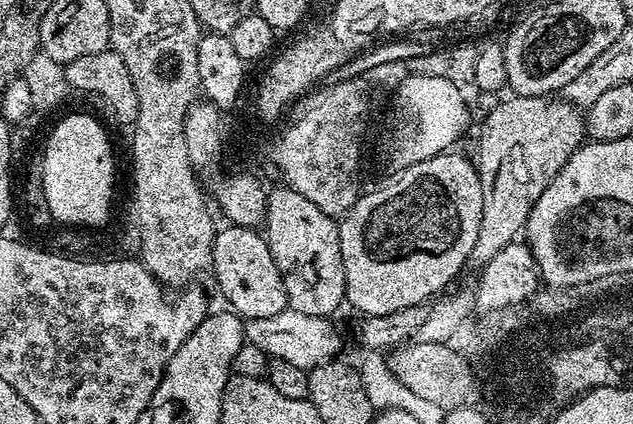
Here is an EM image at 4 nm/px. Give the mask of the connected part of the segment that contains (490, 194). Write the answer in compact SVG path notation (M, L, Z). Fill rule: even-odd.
M510 95L510 100L502 99L494 109L484 113L485 125L481 128L481 141L477 144L475 163L479 182L483 190L483 218L479 222L479 238L475 238L475 246L471 246L471 254L467 258L465 268L480 270L503 250L503 246L514 243L522 235L527 218L543 190L559 174L561 167L569 161L571 154L581 147L586 139L585 117L582 109L561 98L543 96Z

